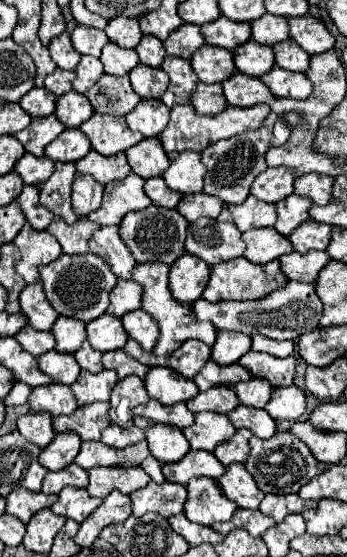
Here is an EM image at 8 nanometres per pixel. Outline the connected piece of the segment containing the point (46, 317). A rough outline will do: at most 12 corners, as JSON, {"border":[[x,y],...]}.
{"border":[[41,282],[27,284],[19,296],[29,326],[51,330],[59,318]]}

